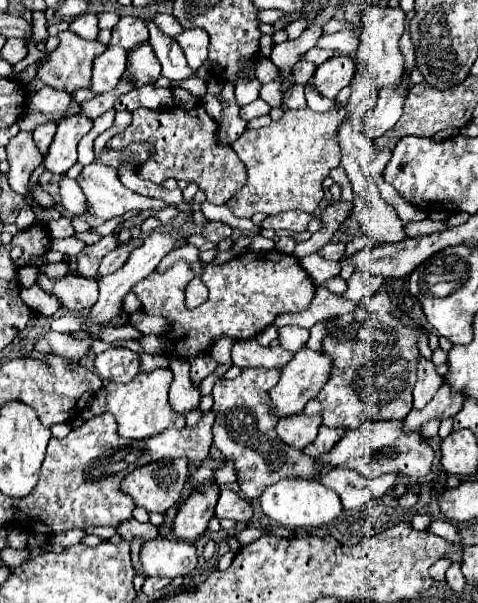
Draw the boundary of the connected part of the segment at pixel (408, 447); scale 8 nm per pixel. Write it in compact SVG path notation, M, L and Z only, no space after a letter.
M369 420L363 422L355 430L347 430L345 436L333 446L331 452L323 454L321 460L331 468L343 466L357 470L363 474L367 480L373 480L381 474L395 472L395 474L405 474L415 480L425 480L425 476L431 470L435 454L429 442L421 436L421 432L405 432L403 430L403 420Z

